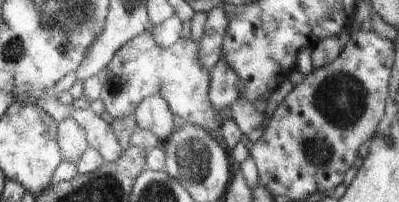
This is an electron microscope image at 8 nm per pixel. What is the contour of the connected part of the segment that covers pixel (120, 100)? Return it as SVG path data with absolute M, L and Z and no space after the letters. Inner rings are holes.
M151 30L136 35L115 53L107 68L107 79L100 91L100 100L111 117L119 118L133 114L137 105L146 97L160 95L167 101L172 114L185 122L201 126L205 131L218 134L225 119L231 117L231 111L218 111L209 101L210 71L201 64L199 59L199 45L191 38L179 38L171 47L159 47Z

